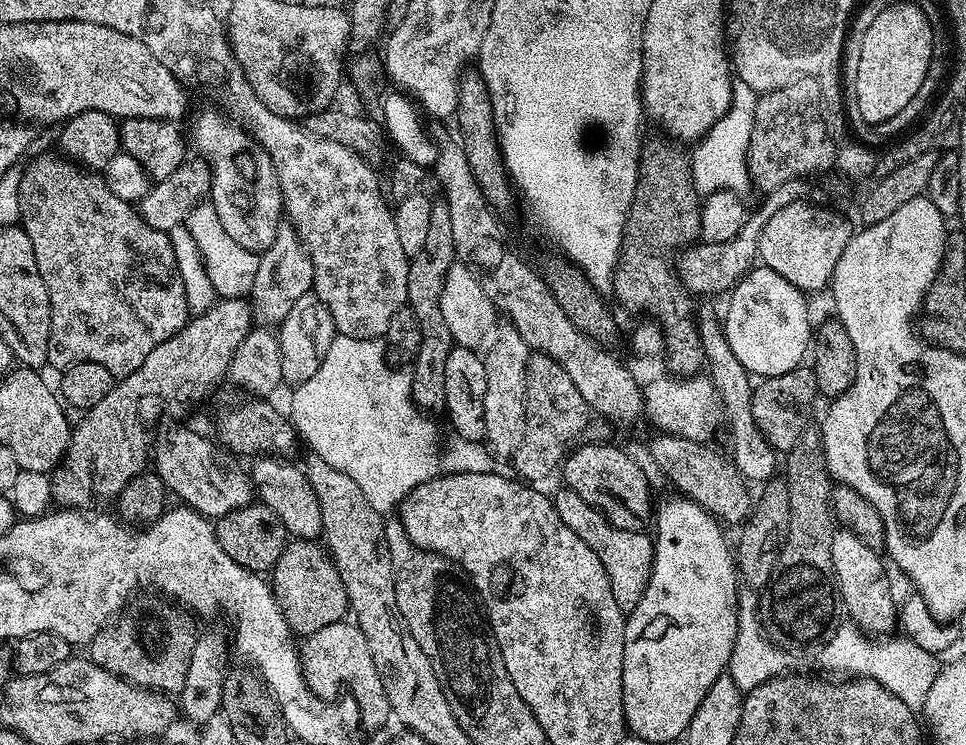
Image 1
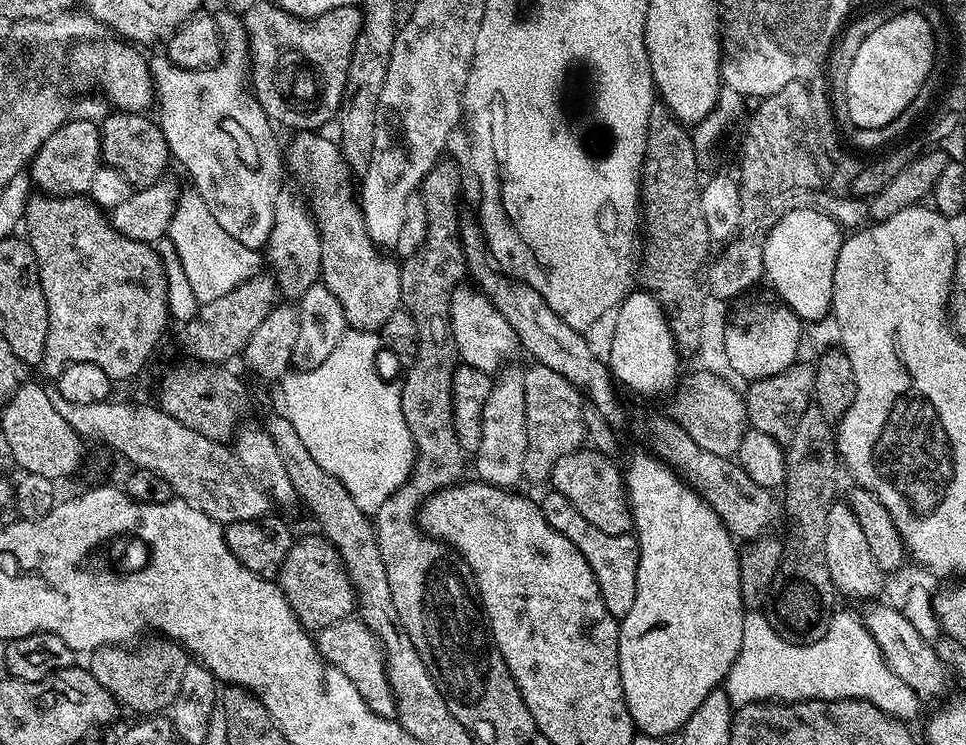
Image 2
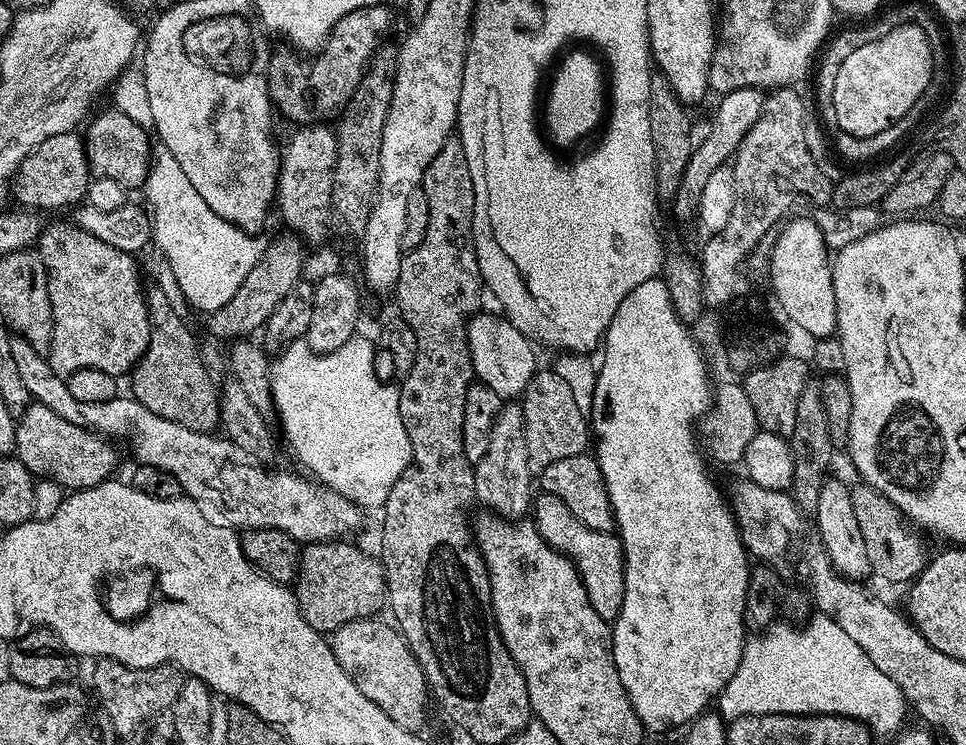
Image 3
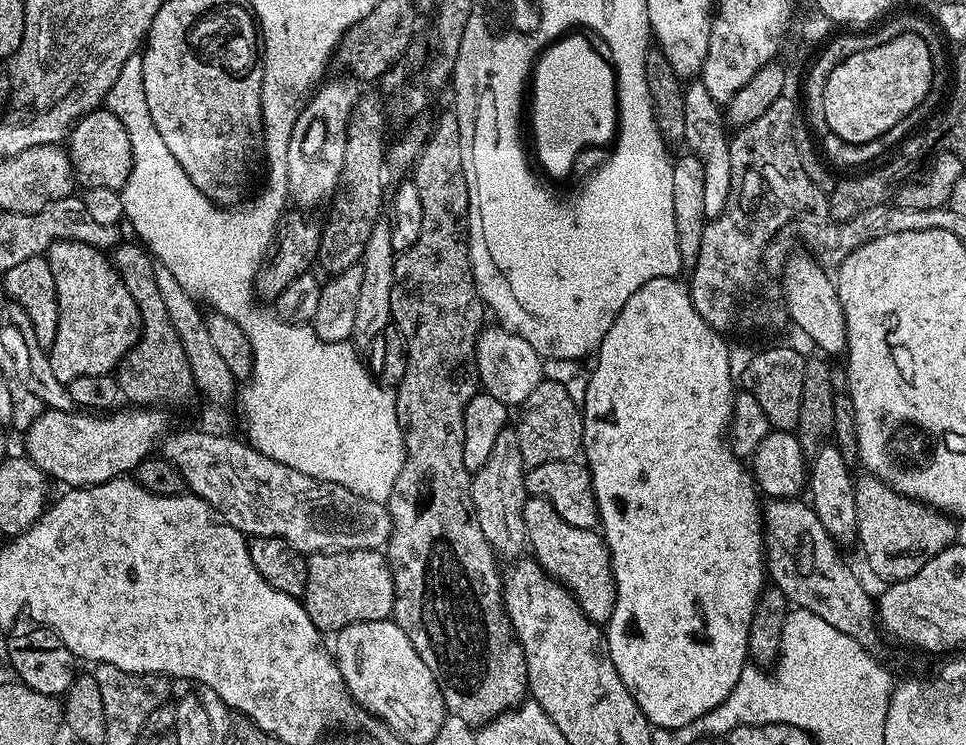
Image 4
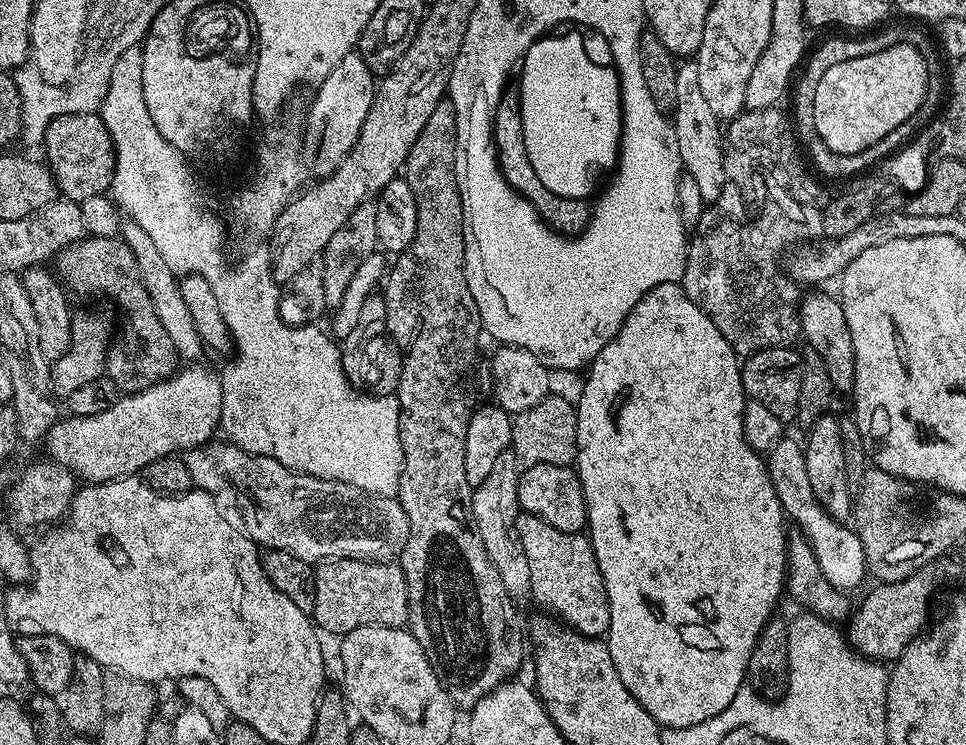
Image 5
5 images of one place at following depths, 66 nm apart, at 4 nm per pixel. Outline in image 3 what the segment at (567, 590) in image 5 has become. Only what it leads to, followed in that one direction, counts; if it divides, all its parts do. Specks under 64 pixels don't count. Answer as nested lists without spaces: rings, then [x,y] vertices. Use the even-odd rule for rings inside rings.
[[[541,491],[532,500],[530,519],[547,544],[576,565],[586,586],[590,606],[594,606],[594,610],[598,610],[604,620],[614,622],[622,610],[624,597],[624,547],[619,535],[615,531],[590,530],[590,526],[578,522],[578,518],[570,514],[562,498],[546,491]]]

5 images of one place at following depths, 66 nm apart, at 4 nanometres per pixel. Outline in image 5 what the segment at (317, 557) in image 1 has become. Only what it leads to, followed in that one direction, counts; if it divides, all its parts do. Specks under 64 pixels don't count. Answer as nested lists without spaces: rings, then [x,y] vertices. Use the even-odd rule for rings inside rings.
[[[326,560],[314,568],[314,610],[311,619],[325,633],[343,634],[358,626],[381,624],[402,628],[408,623],[408,587],[399,563],[378,560]]]

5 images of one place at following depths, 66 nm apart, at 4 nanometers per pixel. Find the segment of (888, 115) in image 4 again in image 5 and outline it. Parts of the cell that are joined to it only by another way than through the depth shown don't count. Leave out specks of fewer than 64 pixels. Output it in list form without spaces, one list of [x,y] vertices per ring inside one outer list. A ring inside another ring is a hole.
[[[913,44],[886,46],[886,50],[838,62],[838,66],[830,66],[830,70],[826,70],[826,74],[815,81],[814,87],[818,92],[818,126],[825,131],[830,147],[837,148],[840,154],[860,152],[867,145],[881,141],[892,130],[897,130],[918,109],[923,108],[928,84],[928,67]]]

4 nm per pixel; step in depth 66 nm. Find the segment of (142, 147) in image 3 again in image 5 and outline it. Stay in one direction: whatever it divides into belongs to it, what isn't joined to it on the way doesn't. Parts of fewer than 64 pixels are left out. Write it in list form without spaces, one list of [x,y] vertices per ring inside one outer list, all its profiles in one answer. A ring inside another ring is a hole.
[[[96,112],[62,114],[46,126],[42,141],[43,159],[56,179],[56,191],[63,199],[81,204],[86,198],[103,196],[112,187],[112,171],[116,168],[116,153],[112,139]]]

